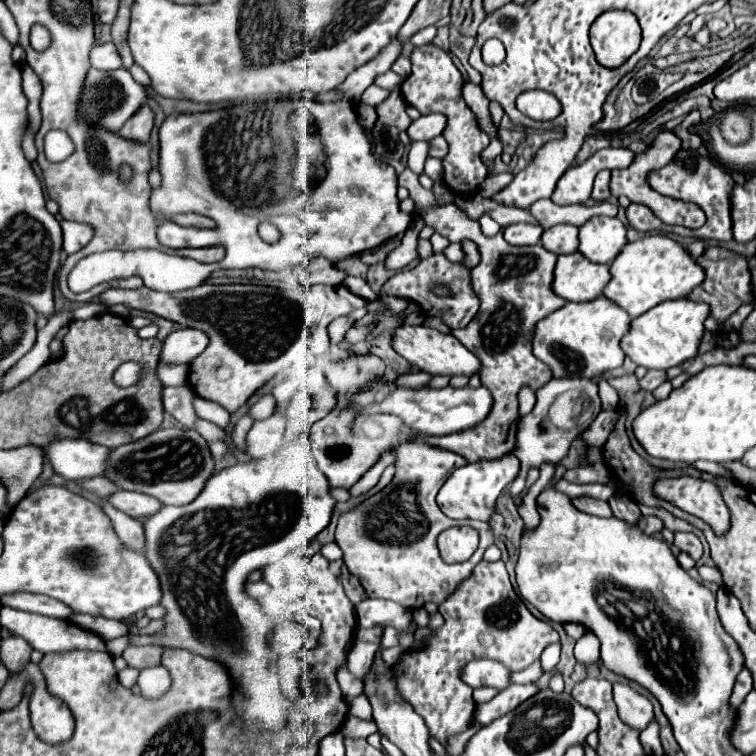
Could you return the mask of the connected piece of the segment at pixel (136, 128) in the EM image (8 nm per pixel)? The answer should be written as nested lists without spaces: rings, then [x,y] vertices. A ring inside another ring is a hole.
[[[142,105],[126,123],[124,127],[118,131],[122,137],[132,139],[132,141],[148,141],[150,139],[150,131],[154,127],[154,113],[148,105]]]

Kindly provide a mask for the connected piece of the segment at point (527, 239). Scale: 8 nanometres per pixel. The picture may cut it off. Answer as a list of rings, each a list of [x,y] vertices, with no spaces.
[[[516,223],[516,225],[508,225],[504,231],[504,239],[510,245],[536,245],[540,241],[542,235],[542,227],[540,225],[530,225],[530,223]]]

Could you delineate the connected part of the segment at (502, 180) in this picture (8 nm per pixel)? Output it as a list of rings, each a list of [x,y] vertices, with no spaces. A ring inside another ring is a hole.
[[[498,173],[498,175],[492,175],[484,181],[484,187],[480,187],[480,193],[484,193],[484,197],[492,197],[494,193],[502,191],[510,181],[514,179],[512,173]],[[484,189],[484,191],[482,191]]]

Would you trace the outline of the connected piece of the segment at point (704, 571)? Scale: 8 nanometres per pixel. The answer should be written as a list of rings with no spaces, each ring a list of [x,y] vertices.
[[[703,565],[696,568],[699,571],[699,575],[703,581],[714,582],[719,585],[719,589],[720,589],[720,585],[724,587],[721,574],[716,567]]]

